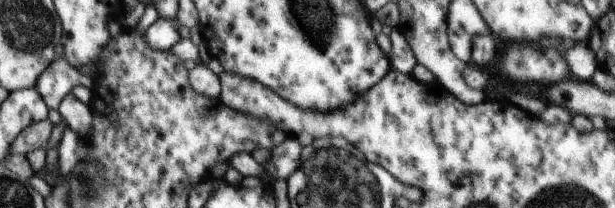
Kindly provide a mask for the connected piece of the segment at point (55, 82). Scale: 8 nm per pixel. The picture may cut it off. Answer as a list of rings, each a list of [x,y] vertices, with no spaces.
[[[62,57],[54,60],[54,63],[46,68],[45,73],[37,81],[35,90],[40,94],[49,110],[58,110],[62,100],[77,85],[94,90],[95,76],[82,75]]]

